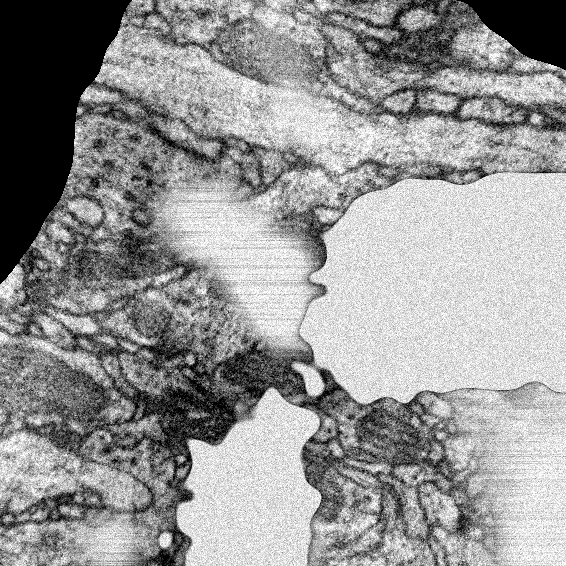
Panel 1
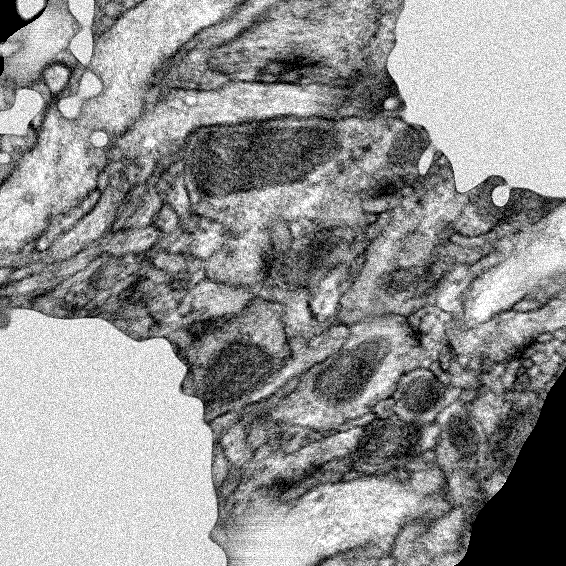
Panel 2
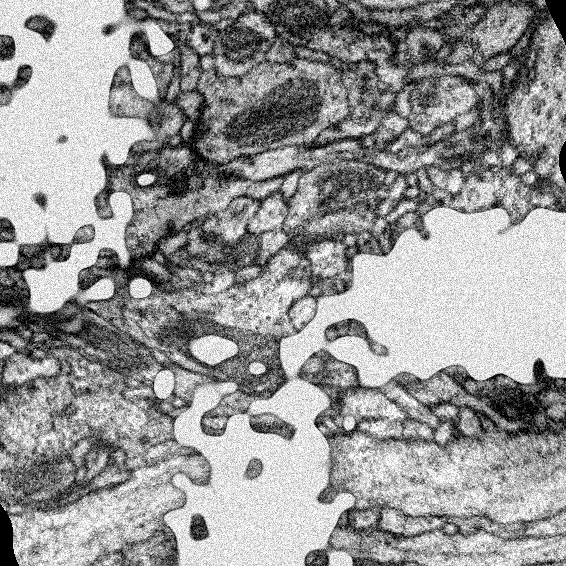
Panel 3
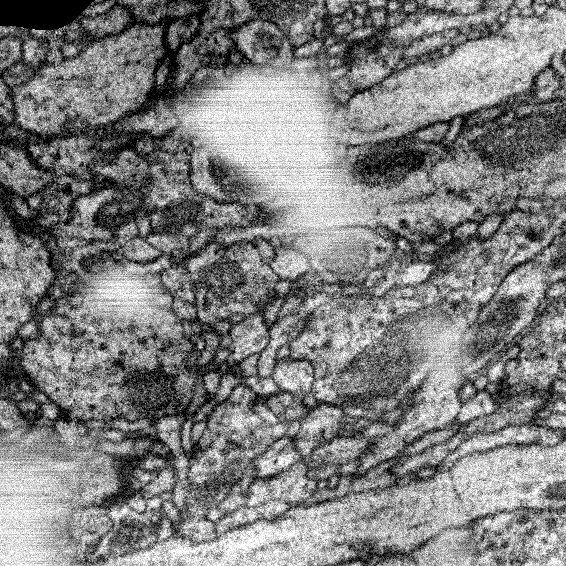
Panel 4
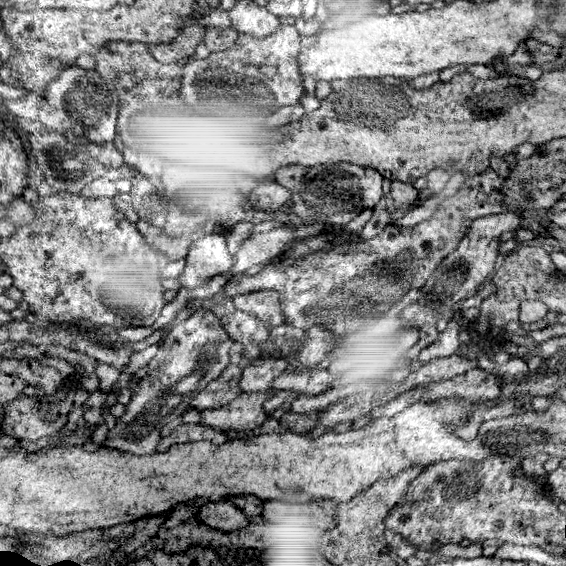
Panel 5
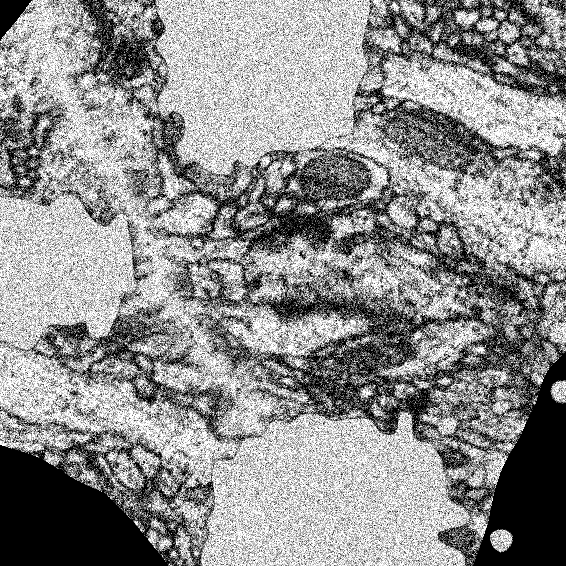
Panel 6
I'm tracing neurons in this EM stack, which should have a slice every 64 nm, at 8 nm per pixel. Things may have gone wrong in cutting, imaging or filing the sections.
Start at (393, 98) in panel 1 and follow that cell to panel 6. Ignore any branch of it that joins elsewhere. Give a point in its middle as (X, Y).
(165, 484)

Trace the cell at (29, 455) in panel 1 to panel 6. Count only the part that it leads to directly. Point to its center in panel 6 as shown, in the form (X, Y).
(496, 115)

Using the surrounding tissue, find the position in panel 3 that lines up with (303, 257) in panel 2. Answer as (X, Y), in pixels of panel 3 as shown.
(233, 257)

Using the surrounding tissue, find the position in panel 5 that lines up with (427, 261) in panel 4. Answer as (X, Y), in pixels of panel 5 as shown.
(408, 202)

